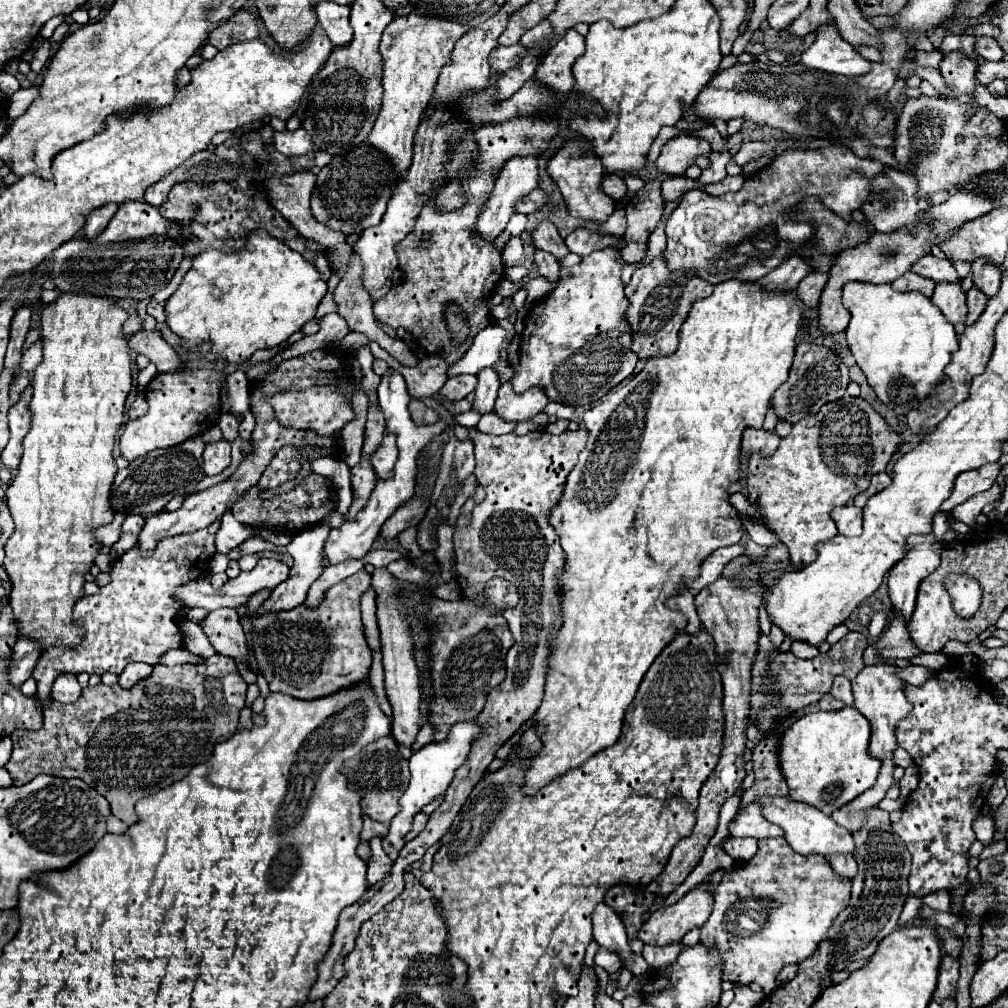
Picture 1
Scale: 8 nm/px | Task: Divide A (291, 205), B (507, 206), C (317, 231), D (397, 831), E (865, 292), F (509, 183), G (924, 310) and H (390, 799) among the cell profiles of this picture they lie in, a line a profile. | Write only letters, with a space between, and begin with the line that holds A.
A C
B F
D
E G
H

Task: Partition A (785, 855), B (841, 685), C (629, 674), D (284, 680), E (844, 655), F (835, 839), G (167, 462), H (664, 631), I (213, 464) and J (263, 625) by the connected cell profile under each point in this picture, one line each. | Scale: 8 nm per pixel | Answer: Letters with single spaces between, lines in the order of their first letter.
A
B
C H
D J
E
F
G
I

